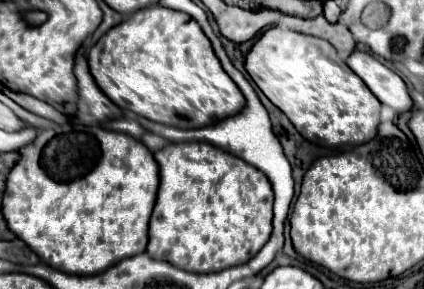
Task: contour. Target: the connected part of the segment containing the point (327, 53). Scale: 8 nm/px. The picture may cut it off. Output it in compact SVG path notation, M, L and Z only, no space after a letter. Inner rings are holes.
M270 27L252 45L244 67L304 139L322 147L350 147L376 137L382 105L328 41Z

